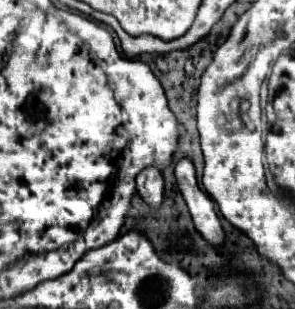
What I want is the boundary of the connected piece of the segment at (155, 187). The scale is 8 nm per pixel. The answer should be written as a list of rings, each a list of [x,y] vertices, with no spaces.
[[[150,165],[144,171],[140,171],[140,175],[136,177],[136,183],[138,183],[138,193],[142,195],[142,199],[150,207],[158,209],[160,203],[162,203],[162,191],[164,191],[160,171],[154,165]]]

